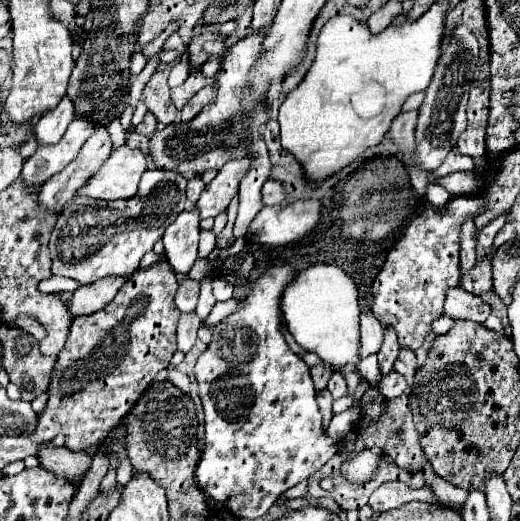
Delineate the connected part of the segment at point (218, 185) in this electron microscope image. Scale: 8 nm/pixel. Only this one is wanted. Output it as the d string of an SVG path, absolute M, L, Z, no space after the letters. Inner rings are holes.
M246 155L242 159L232 159L228 161L218 175L208 183L196 203L196 209L200 213L200 219L206 217L216 217L220 211L228 207L232 197L238 195L238 185L242 177L248 173L252 165L252 155Z

